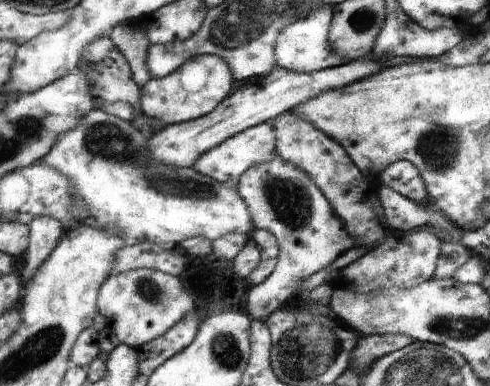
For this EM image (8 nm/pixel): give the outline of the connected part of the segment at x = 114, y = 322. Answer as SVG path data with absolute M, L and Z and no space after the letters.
M132 269L109 275L100 287L96 306L119 343L135 350L162 338L195 310L193 300L185 294L178 277L148 269Z

